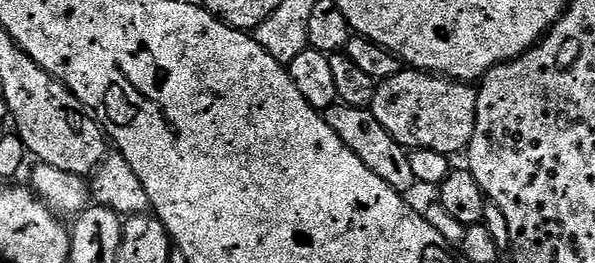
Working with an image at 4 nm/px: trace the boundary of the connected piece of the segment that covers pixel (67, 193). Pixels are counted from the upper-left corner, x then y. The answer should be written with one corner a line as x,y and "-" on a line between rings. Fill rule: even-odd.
118,152
108,153
104,162
99,165
98,170
87,178
77,176
73,172
61,172
61,168
49,168
39,164
34,167
36,170
31,174
30,189
34,190
38,197
42,198
56,215
71,214
78,216
87,209
92,201
94,205
104,206
113,212
117,212
124,219
136,218
139,215
146,215
151,210
149,192
145,192
145,184
137,180
137,172
129,168
129,160
125,160
-
91,182
91,194
87,191
87,184

